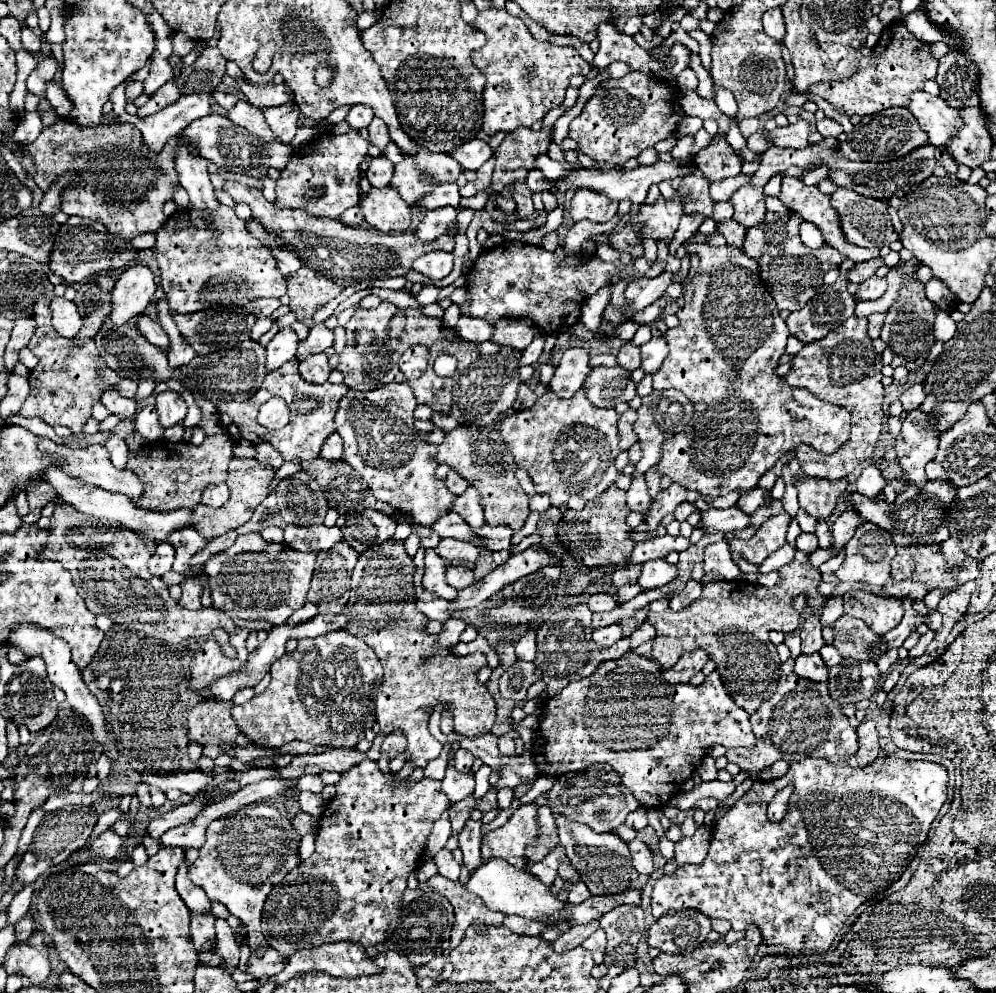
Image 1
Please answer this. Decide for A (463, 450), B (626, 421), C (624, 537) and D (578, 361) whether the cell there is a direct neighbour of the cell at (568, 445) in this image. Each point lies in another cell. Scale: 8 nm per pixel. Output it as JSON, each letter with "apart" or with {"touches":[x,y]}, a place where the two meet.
{"A":{"touches":[505,446]},"B":{"touches":[617,433]},"C":{"touches":[602,492]},"D":{"touches":[563,397]}}

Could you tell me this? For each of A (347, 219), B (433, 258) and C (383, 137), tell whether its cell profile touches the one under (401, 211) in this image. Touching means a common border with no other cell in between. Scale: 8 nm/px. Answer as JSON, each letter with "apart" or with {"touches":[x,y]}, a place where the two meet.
{"A":{"touches":[362,213]},"B":"apart","C":"apart"}

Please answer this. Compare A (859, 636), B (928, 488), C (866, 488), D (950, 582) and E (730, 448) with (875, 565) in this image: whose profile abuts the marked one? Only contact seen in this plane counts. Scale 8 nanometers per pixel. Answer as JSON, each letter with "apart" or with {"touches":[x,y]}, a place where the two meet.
{"A":"apart","B":{"touches":[882,529]},"C":"apart","D":{"touches":[890,564]},"E":"apart"}

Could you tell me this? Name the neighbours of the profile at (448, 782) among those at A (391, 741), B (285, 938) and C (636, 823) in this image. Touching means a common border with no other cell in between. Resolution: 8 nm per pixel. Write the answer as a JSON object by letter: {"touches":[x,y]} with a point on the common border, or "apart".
{"A":"apart","B":{"touches":[444,793]},"C":"apart"}

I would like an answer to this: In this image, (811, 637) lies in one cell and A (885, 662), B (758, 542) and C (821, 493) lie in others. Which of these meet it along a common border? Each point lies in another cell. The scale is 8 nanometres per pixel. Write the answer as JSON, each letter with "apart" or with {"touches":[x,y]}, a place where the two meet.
{"A":"apart","B":"apart","C":"apart"}

